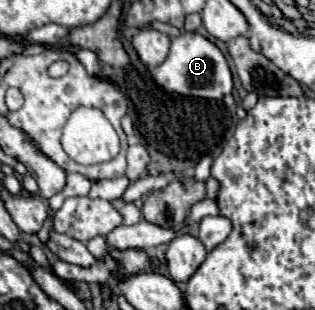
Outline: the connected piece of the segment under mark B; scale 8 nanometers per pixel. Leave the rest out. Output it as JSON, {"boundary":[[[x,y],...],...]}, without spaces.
{"boundary":[[[192,31],[182,33],[176,39],[172,39],[168,59],[152,69],[154,81],[170,93],[186,95],[186,97],[204,97],[204,99],[222,99],[224,95],[232,93],[232,73],[228,67],[226,57],[222,51],[204,35]]]}

